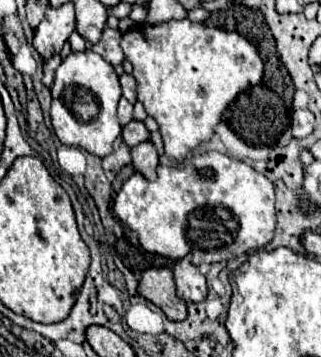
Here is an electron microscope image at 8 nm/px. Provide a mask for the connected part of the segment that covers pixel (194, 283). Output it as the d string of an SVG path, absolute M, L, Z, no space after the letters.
M190 257L176 261L174 281L176 281L176 287L178 287L178 297L182 297L186 301L194 301L194 303L206 299L206 293L208 293L206 279L198 271L198 267L194 267L190 263Z

